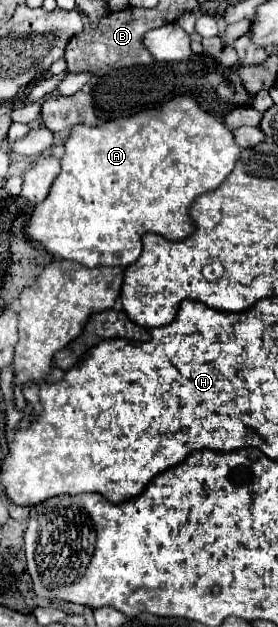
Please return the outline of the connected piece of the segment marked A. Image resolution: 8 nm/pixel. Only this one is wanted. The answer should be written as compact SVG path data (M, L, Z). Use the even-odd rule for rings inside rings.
M175 97L171 99L169 103L157 107L157 109L149 109L149 111L141 111L141 113L135 113L131 117L119 117L119 119L113 119L113 121L107 121L99 127L89 127L89 125L77 125L73 127L71 135L67 137L65 141L65 155L61 157L61 173L59 177L53 181L53 187L49 191L49 197L41 203L35 205L31 217L29 217L29 223L27 223L27 235L33 239L33 241L39 241L53 257L59 257L59 259L71 259L71 261L77 261L85 267L129 267L129 263L135 263L141 255L141 237L145 233L157 233L157 235L163 235L165 239L169 241L183 241L187 239L187 235L191 235L195 229L195 223L189 215L189 209L191 209L191 203L215 189L217 185L221 185L221 181L233 171L233 167L237 165L239 157L241 157L241 147L235 143L235 137L233 133L221 123L217 121L211 113L203 111L197 107L195 99L193 97Z

